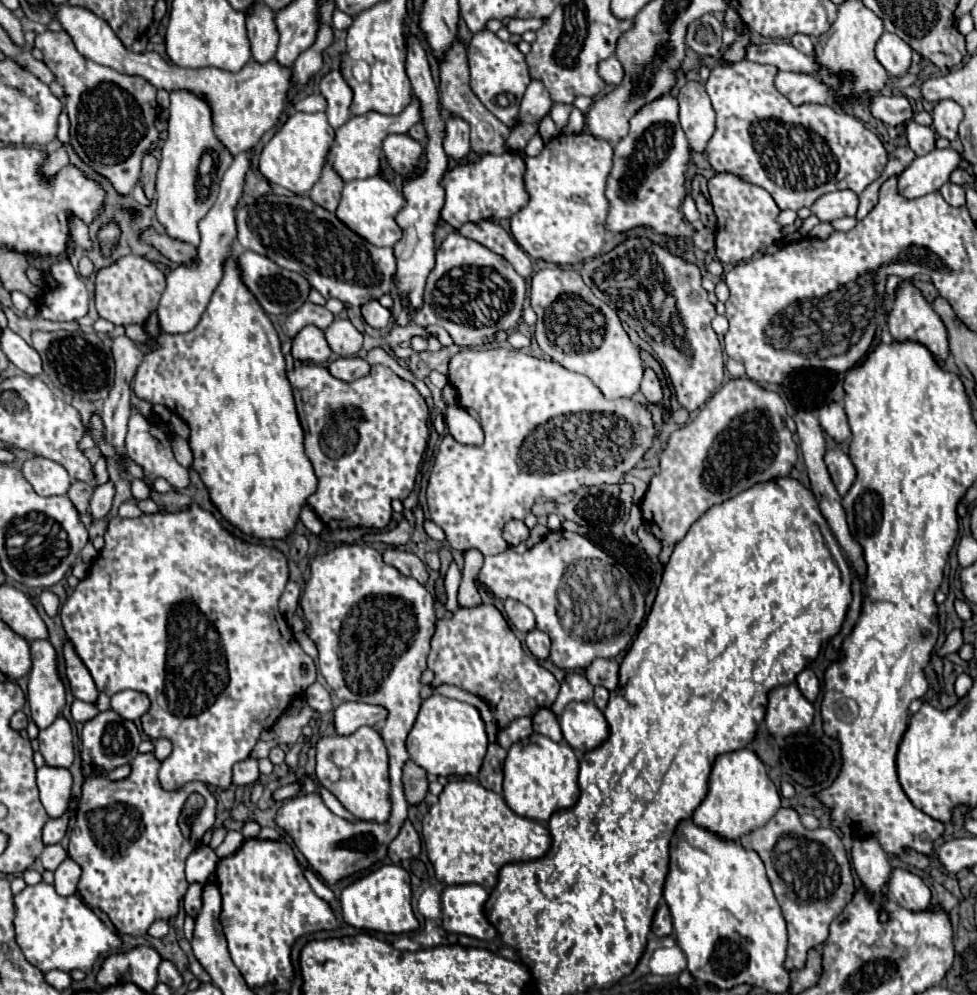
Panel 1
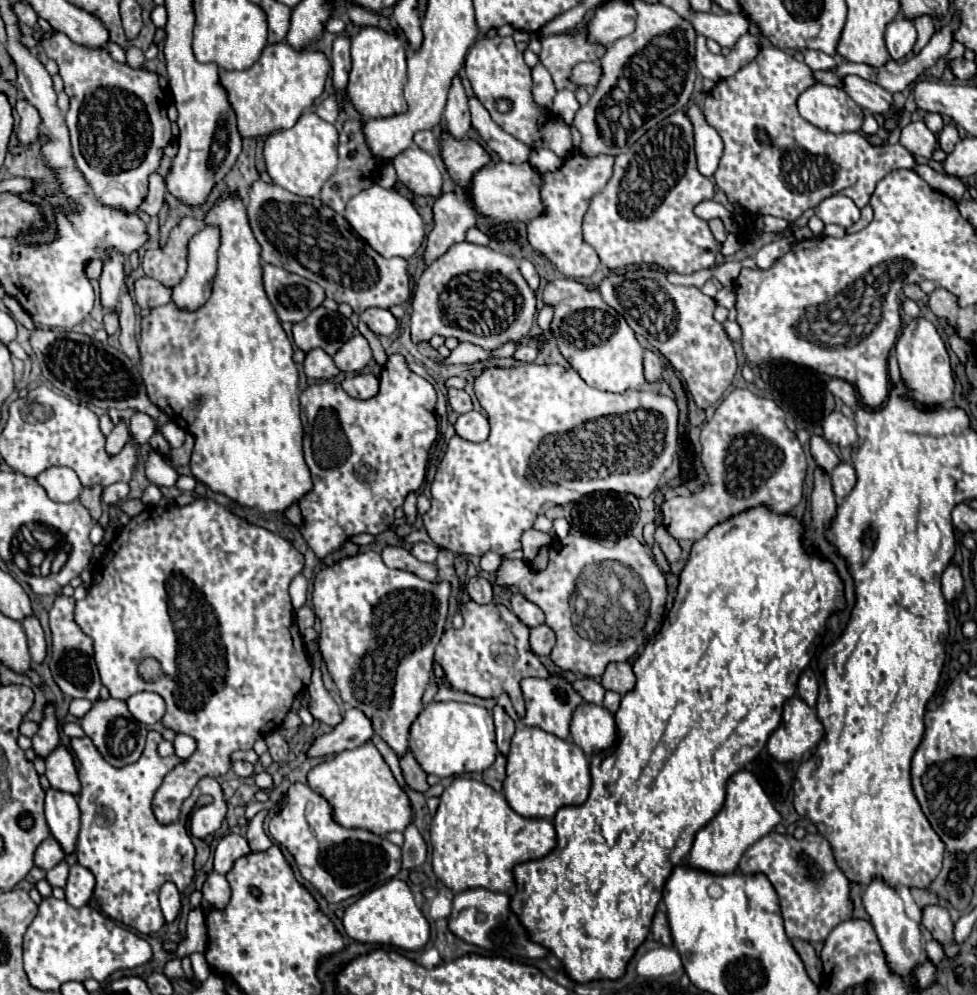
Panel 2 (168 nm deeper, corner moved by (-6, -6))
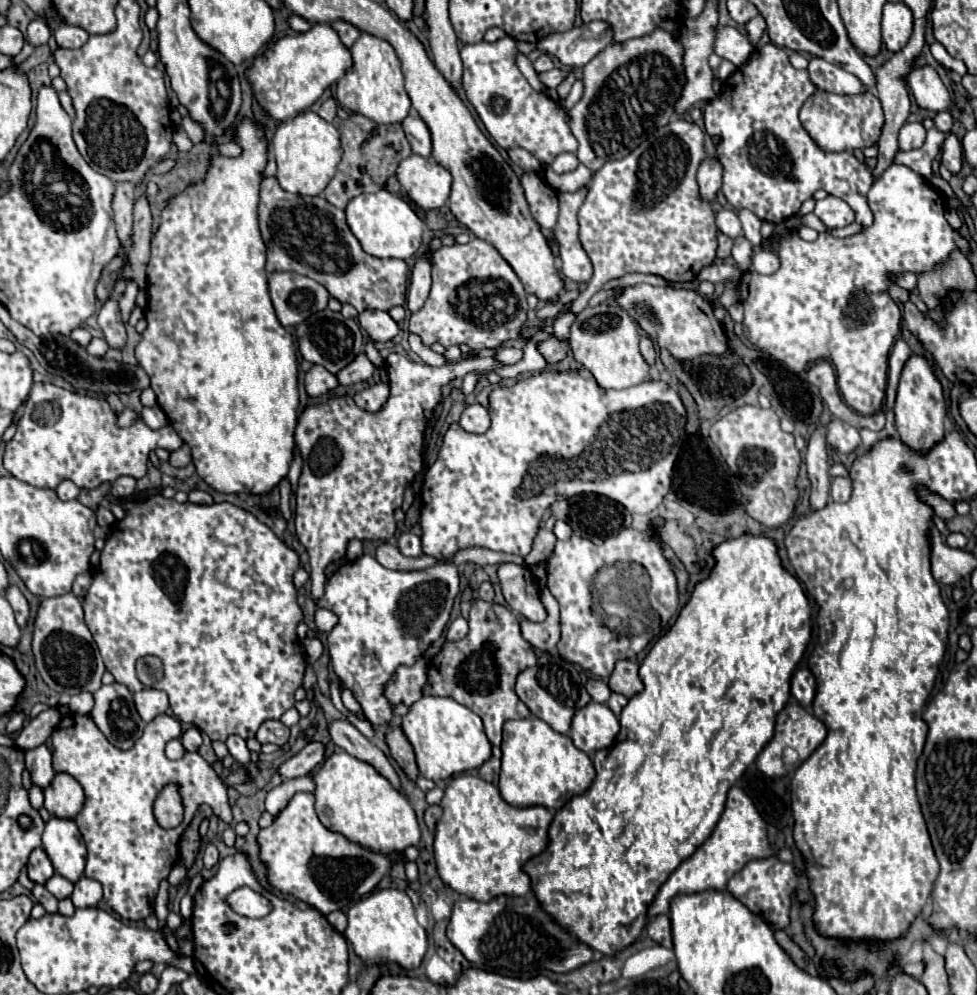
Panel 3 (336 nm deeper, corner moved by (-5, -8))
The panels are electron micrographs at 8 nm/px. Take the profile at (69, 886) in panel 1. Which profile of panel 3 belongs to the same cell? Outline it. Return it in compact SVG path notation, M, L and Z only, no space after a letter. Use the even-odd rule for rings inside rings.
M83 876L79 882L75 882L75 890L71 894L71 900L75 904L75 908L89 908L89 906L97 906L99 900L103 898L101 892L101 884Z

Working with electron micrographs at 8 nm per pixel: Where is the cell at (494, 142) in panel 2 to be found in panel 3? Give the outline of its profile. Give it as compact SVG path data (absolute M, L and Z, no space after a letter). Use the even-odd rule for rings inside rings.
M511 148L511 150L507 150L507 154L509 154L509 158L511 158L517 166L521 166L525 172L527 172L527 170L539 172L539 170L543 168L541 162L539 162L535 156L531 156L527 150L523 150L523 148Z

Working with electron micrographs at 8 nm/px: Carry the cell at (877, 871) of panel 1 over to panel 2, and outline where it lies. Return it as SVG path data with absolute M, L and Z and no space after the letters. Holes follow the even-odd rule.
M872 880L870 886L866 886L864 890L864 906L872 918L872 926L878 934L888 968L892 968L892 972L896 972L898 976L908 976L910 972L914 972L914 968L918 966L918 960L924 958L922 934L920 934L920 924L906 916L904 904L898 892L890 888L884 880Z

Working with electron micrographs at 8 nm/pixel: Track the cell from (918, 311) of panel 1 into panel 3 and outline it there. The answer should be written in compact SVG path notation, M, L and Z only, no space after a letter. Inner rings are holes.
M911 354L905 362L893 410L897 432L903 438L903 442L907 442L907 446L911 446L913 450L929 450L935 442L939 442L939 438L943 438L943 420L947 414L947 404L935 368L925 356Z

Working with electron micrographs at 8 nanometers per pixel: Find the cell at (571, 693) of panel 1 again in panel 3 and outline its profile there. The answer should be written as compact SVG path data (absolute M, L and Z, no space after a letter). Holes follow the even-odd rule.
M589 680L585 684L585 688L587 688L589 696L593 698L593 702L599 702L599 704L605 704L607 698L611 696L611 690L609 690L609 686L603 680Z

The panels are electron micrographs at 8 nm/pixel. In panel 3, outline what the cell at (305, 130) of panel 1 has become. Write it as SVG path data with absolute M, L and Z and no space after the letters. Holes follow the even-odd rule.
M305 110L293 120L283 122L271 140L271 150L275 154L277 180L281 188L301 196L319 196L335 176L341 160L341 142L337 128L325 122L313 110Z

